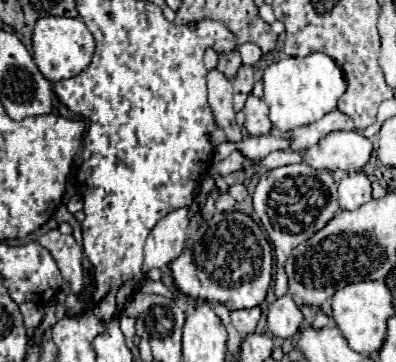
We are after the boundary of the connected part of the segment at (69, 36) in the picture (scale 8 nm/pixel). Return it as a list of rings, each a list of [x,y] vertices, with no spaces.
[[[65,16],[39,18],[33,30],[33,60],[49,82],[59,82],[77,76],[87,68],[95,50],[95,40],[83,20]]]

